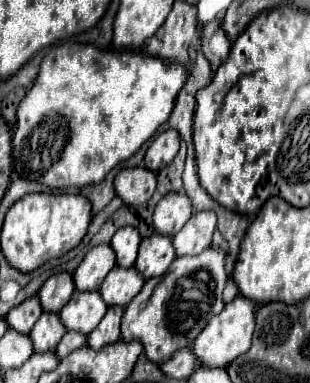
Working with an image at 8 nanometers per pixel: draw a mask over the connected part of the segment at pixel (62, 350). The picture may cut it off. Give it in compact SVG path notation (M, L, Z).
M66 331L62 341L56 347L56 357L64 359L64 357L68 357L68 353L72 353L72 351L84 347L84 345L86 345L86 335L76 333L76 331Z

